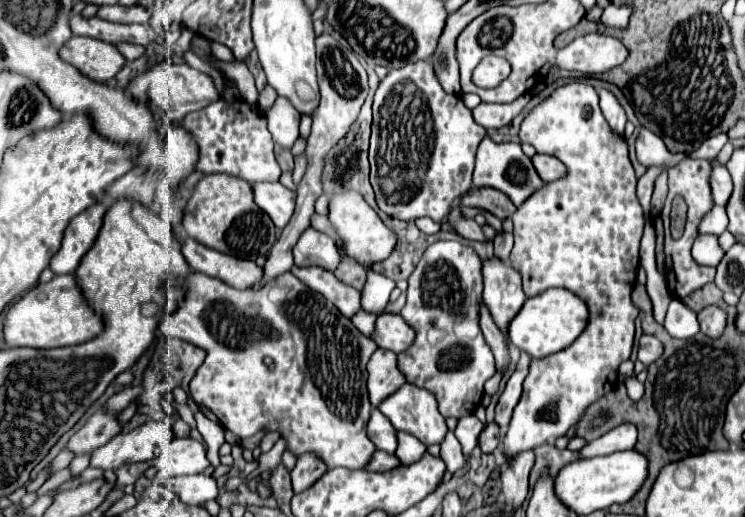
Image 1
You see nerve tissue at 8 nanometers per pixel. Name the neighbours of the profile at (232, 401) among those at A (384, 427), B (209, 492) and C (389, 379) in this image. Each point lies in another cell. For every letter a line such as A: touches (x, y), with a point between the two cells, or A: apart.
A: touches (366, 430)
B: apart
C: touches (366, 379)

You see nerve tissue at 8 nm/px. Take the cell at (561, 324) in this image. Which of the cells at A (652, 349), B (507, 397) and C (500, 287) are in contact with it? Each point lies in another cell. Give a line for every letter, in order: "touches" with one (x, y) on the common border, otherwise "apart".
A: apart
B: touches (527, 354)
C: touches (515, 317)

